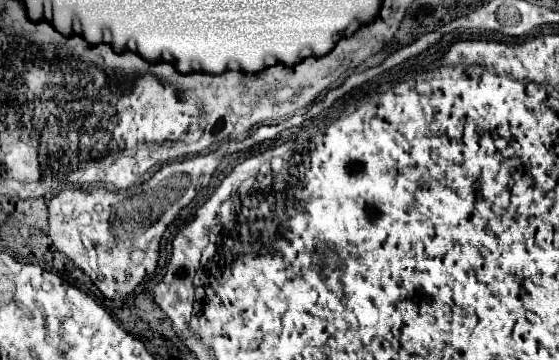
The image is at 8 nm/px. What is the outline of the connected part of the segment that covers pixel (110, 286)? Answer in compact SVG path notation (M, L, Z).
M229 141L229 143L223 143L213 153L165 163L149 181L145 181L139 187L129 187L125 191L107 191L103 187L93 189L93 191L63 189L49 203L49 237L53 241L53 247L59 253L67 255L85 275L89 275L91 281L95 283L95 287L107 299L125 299L125 297L129 297L135 291L135 287L139 283L143 283L143 279L157 269L159 241L161 241L167 225L211 181L219 161L225 155L237 151L237 147L241 147L241 145L235 145L233 141Z

